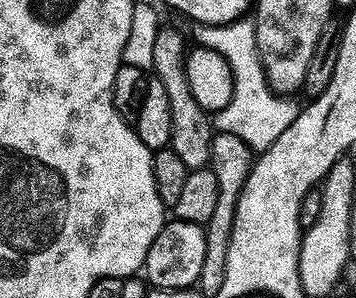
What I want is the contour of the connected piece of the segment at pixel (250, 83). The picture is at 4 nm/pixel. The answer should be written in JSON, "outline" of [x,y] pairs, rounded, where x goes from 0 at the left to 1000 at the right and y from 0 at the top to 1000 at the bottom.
{"outline":[[[691,64],[666,67],[660,77],[638,77],[629,87],[579,87],[553,81],[542,97],[551,144],[565,161],[601,168],[629,188],[643,211],[657,258],[657,305],[652,339],[635,366],[604,383],[604,430],[621,450],[674,460],[705,493],[750,493],[767,483],[809,433],[846,362],[823,329],[795,322],[761,302],[739,245],[736,208],[728,198],[728,171],[719,164],[719,124],[713,77]]]}

